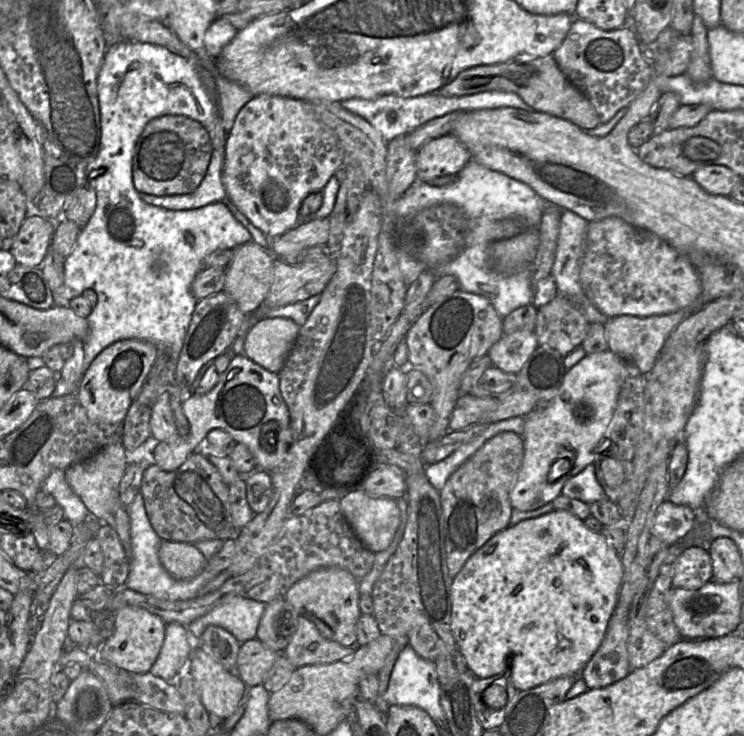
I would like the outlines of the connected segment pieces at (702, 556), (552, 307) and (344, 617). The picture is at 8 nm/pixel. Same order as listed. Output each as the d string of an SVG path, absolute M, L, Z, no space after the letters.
M702 547L682 550L671 564L672 585L676 588L696 590L713 580L712 561Z
M559 294L537 308L534 332L539 345L558 351L564 358L581 347L589 325L580 309Z
M338 567L316 569L293 584L284 597L299 616L316 625L323 637L347 647L356 645L356 623L361 615L359 581L349 571Z

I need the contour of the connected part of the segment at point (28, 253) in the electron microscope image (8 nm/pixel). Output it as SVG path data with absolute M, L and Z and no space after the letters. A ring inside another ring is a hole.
M26 216L11 248L16 263L40 266L47 256L55 228L56 222L46 217Z

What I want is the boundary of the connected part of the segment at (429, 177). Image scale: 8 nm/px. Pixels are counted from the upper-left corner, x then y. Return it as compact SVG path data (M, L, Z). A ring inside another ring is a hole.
M452 133L437 137L416 153L417 179L430 183L442 176L455 176L470 160L469 150Z

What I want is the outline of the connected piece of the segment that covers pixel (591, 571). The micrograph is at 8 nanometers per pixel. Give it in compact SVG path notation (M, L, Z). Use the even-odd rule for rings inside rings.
M554 510L534 519L523 520L496 533L469 557L451 585L451 630L467 668L478 678L506 677L518 691L529 690L552 679L579 675L606 635L617 605L623 575L621 555L608 544L604 534L591 531L582 520L565 510Z

